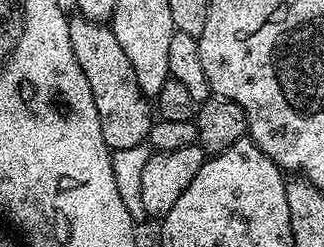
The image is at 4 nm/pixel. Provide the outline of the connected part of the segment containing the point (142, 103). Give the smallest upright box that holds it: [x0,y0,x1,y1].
[69,17,153,152]

